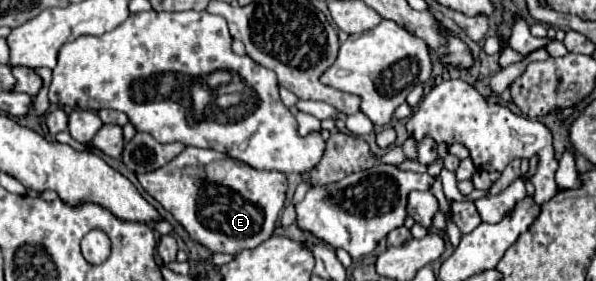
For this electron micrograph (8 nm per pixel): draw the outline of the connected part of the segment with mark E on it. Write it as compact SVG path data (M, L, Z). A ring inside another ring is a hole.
M185 148L175 160L165 164L163 168L147 174L137 174L143 190L153 196L185 230L187 234L213 254L237 254L247 248L255 248L261 242L269 240L277 226L277 216L285 202L287 192L287 178L285 174L271 170L255 170L245 162L231 160L227 154L217 150L203 150L203 148Z

